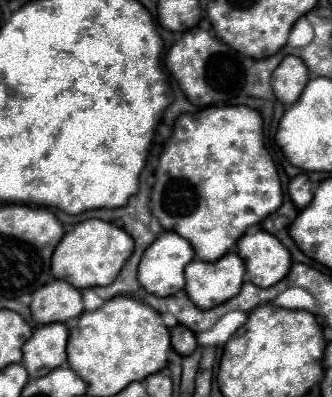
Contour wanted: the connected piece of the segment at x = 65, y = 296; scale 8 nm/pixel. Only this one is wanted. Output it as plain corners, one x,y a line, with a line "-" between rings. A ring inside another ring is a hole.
53,281
39,287
33,293
31,317
35,323
65,323
67,319
79,317
83,313
81,291
71,287
67,281

